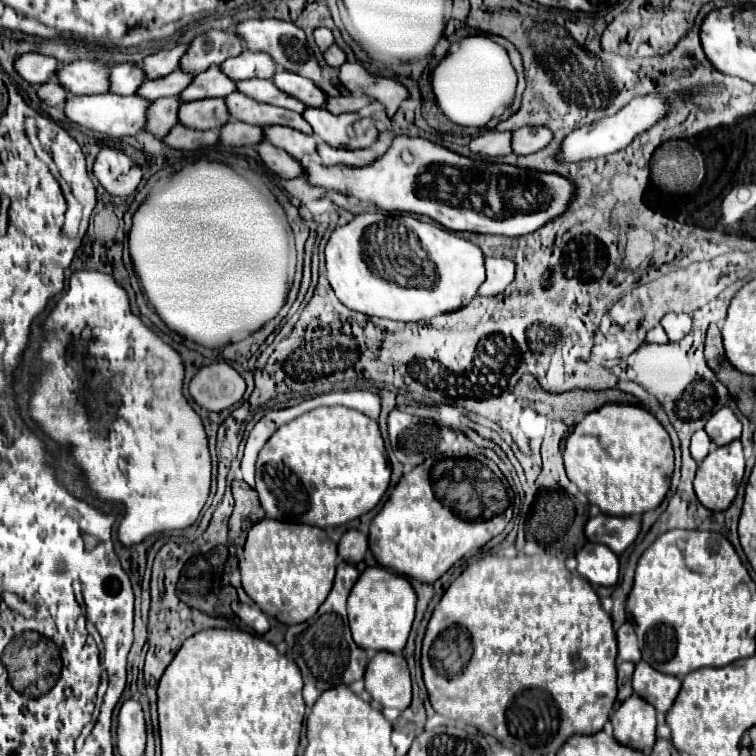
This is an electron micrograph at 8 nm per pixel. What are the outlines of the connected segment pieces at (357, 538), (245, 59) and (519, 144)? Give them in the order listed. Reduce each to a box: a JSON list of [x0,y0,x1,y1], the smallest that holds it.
[[339,529,367,565],[221,51,277,81],[511,127,551,155]]

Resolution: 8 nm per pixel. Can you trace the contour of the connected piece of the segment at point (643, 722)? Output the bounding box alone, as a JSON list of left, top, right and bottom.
[611,695,655,751]

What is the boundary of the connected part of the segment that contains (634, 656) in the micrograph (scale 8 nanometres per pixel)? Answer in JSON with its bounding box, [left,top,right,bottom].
[617,623,641,663]

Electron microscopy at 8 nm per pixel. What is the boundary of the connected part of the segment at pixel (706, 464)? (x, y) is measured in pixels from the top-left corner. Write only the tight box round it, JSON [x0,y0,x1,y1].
[695,441,745,511]

